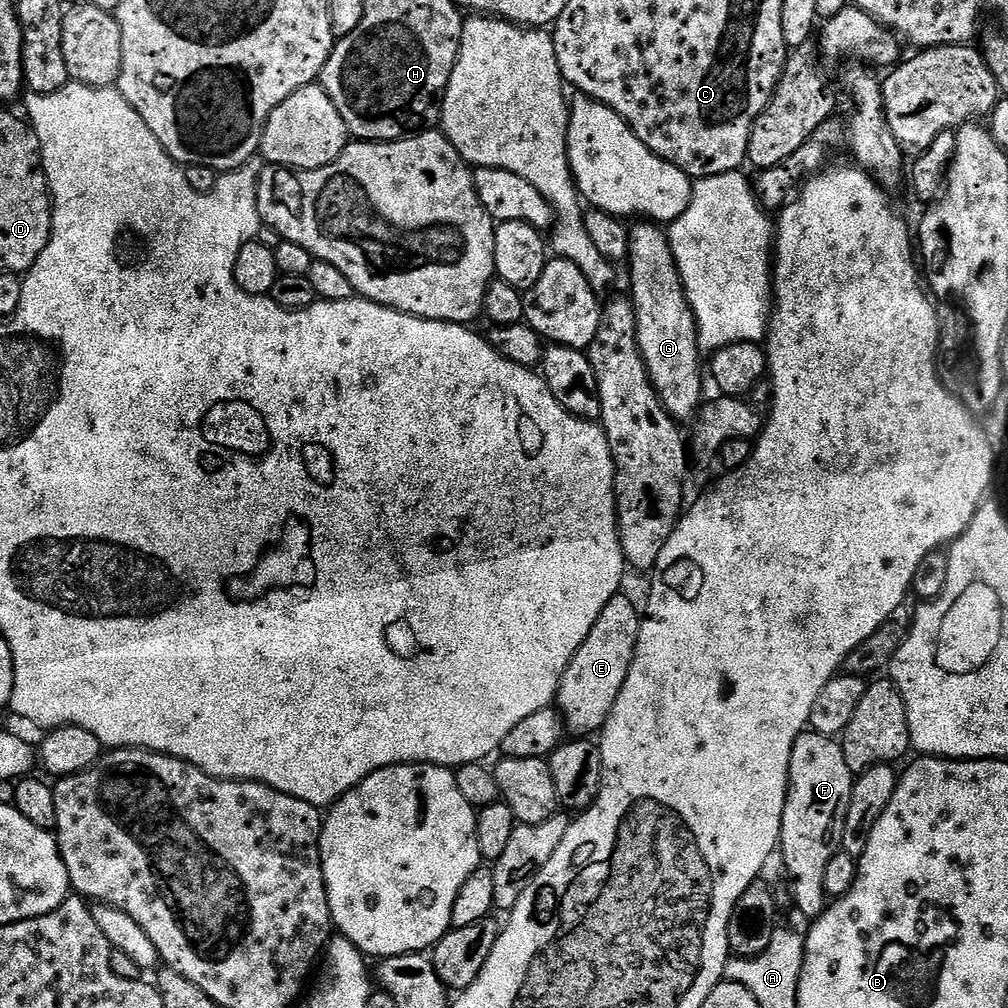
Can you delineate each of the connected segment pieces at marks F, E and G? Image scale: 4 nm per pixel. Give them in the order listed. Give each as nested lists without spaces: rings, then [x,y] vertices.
[[[805,730],[794,742],[794,750],[790,754],[790,770],[788,771],[788,797],[782,814],[782,830],[778,845],[778,856],[784,859],[784,868],[792,881],[788,888],[792,891],[792,900],[796,908],[807,918],[815,918],[823,914],[830,903],[826,894],[826,866],[834,854],[842,850],[842,834],[846,826],[846,814],[850,810],[850,794],[854,783],[854,773],[846,766],[846,754],[843,743],[839,739]]]
[[[617,594],[606,602],[606,610],[602,610],[598,622],[594,622],[594,630],[586,634],[586,642],[578,646],[570,666],[566,666],[562,674],[554,704],[564,719],[565,729],[573,737],[592,738],[599,733],[606,718],[610,718],[610,710],[614,710],[614,702],[618,702],[618,694],[622,694],[622,686],[630,674],[642,612],[636,609],[630,597],[624,595]]]
[[[636,222],[636,225],[631,225],[626,267],[632,271],[631,303],[634,305],[634,312],[640,316],[637,344],[654,390],[673,420],[692,420],[705,399],[706,376],[705,373],[704,376],[700,373],[702,349],[696,316],[692,312],[688,295],[684,293],[684,283],[672,253],[672,243],[668,241],[667,231],[652,222]]]

